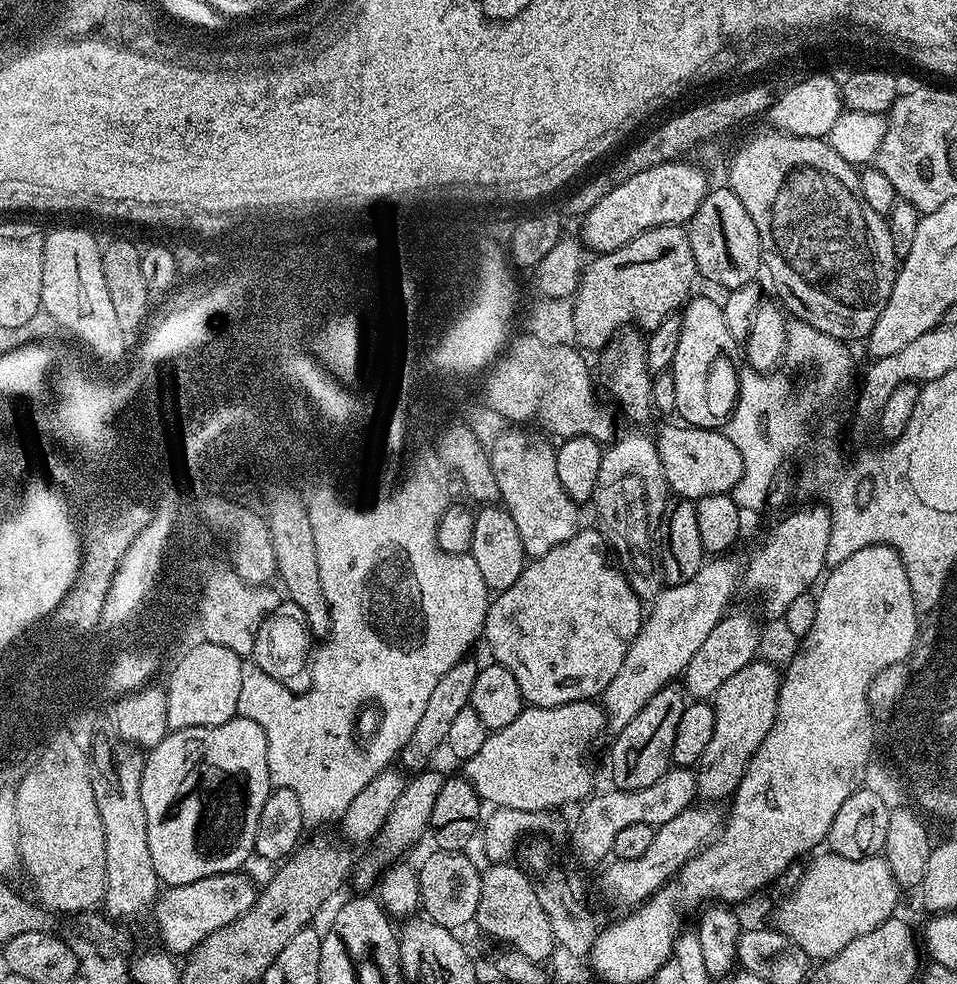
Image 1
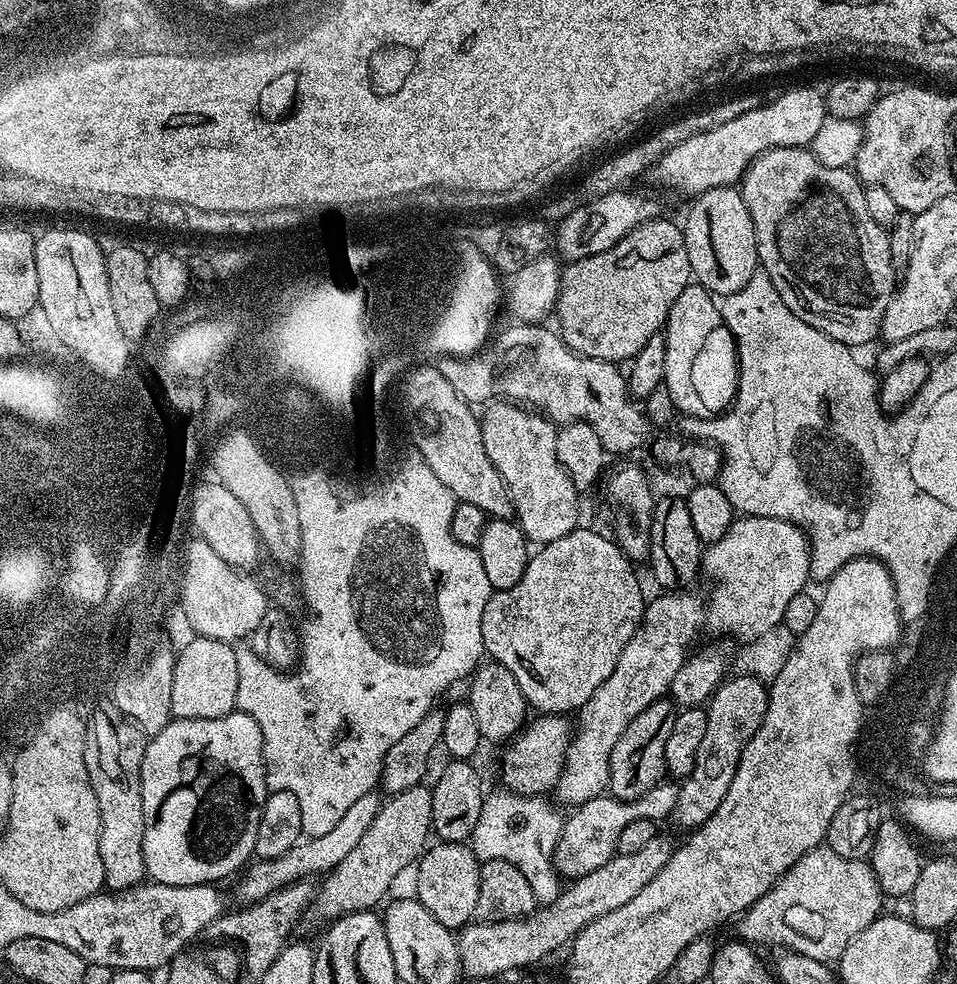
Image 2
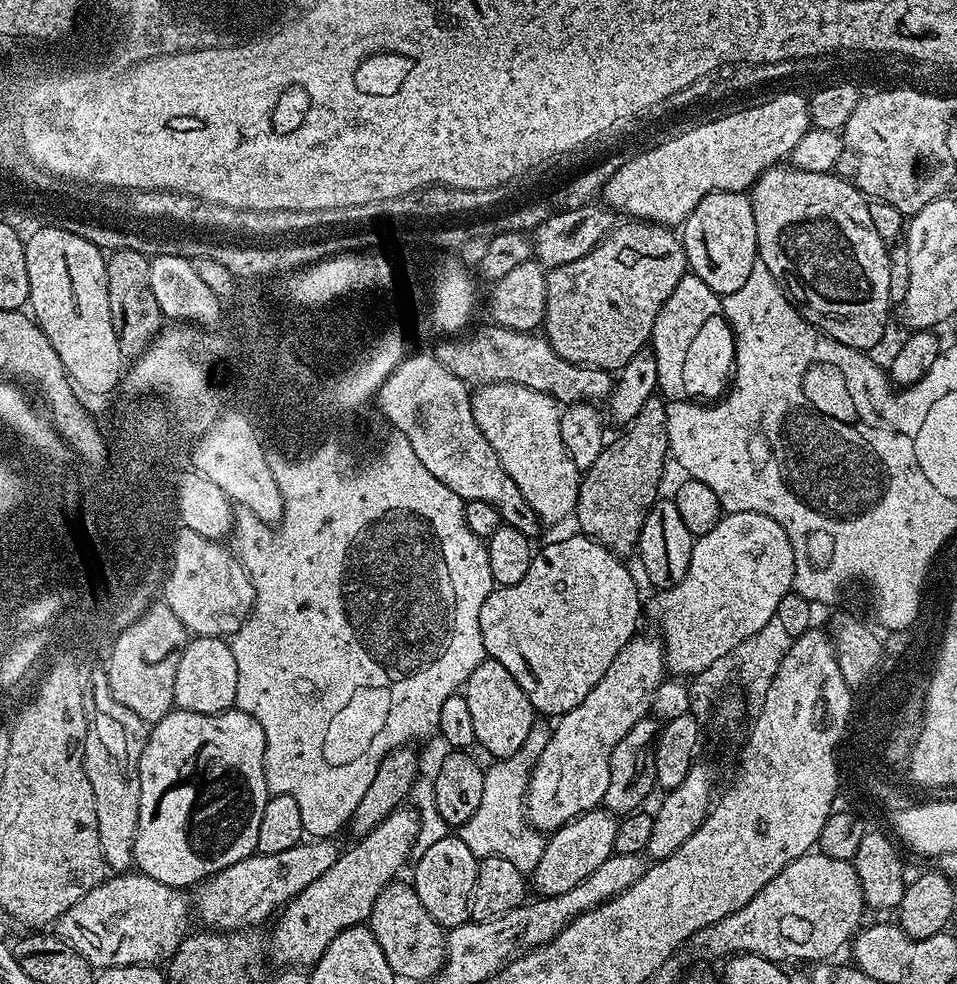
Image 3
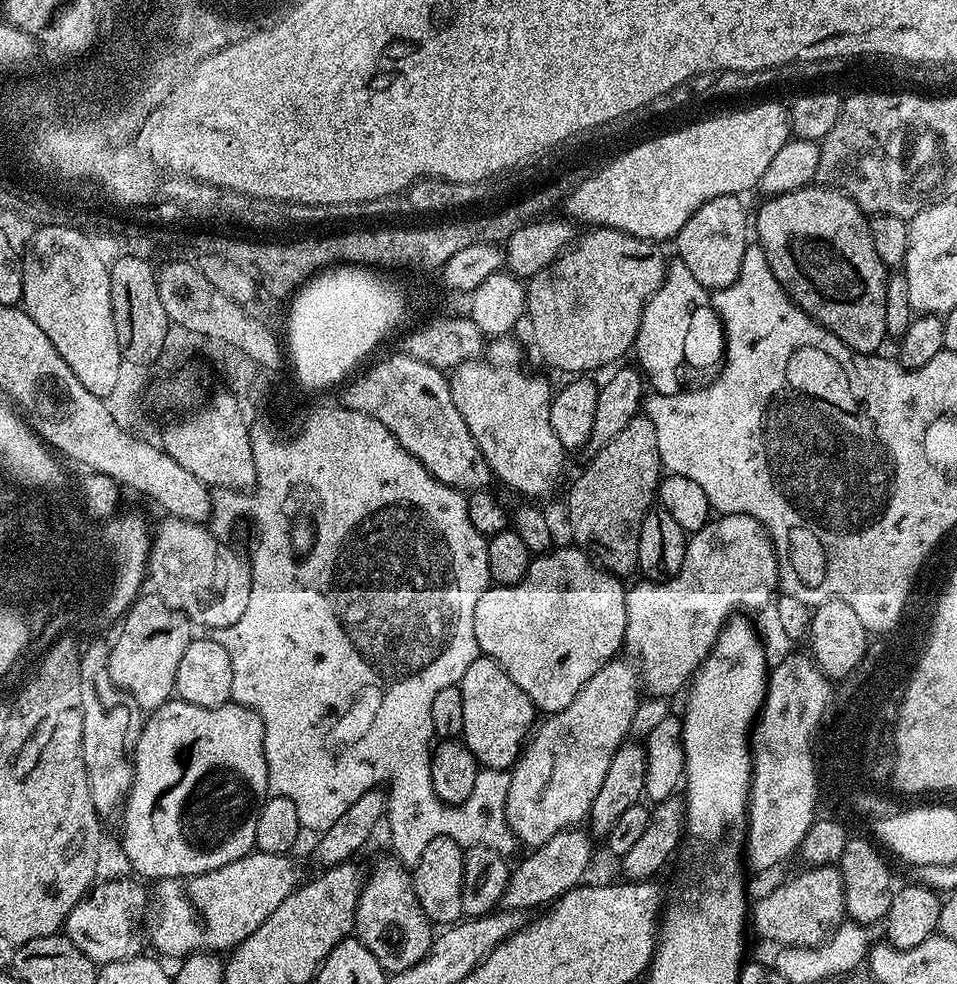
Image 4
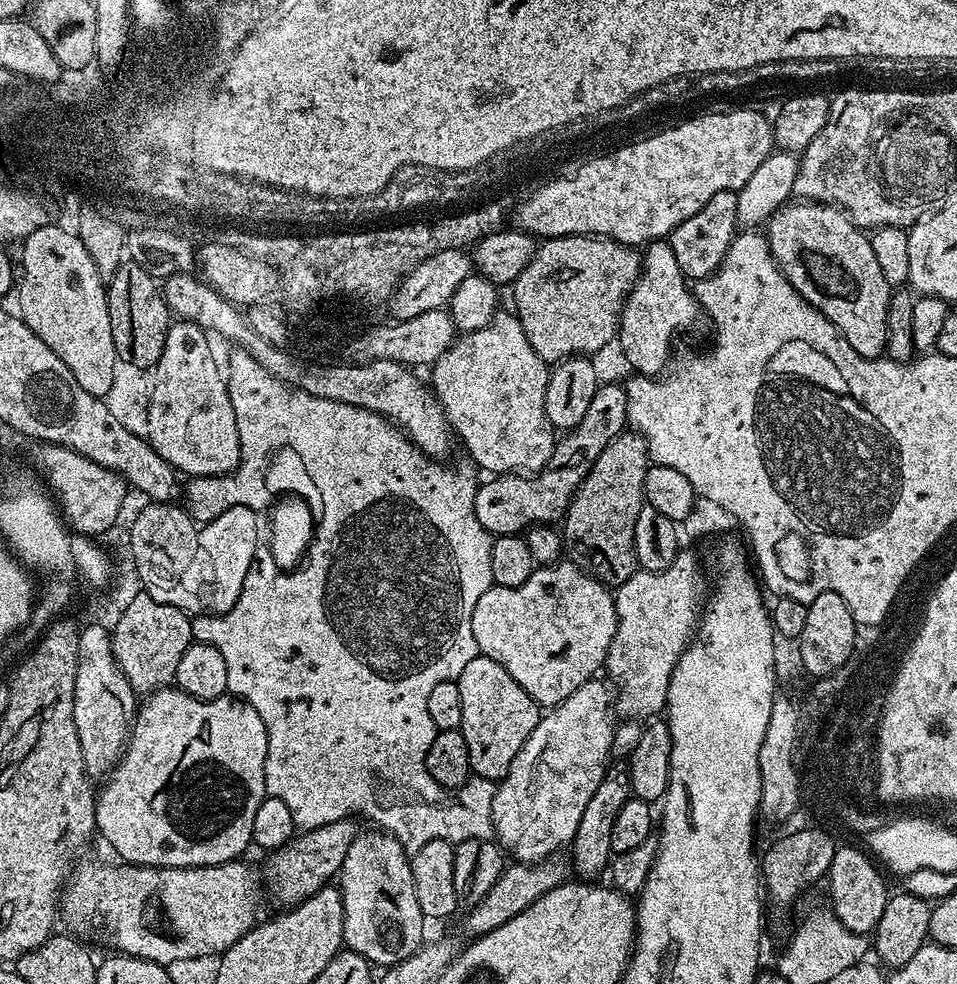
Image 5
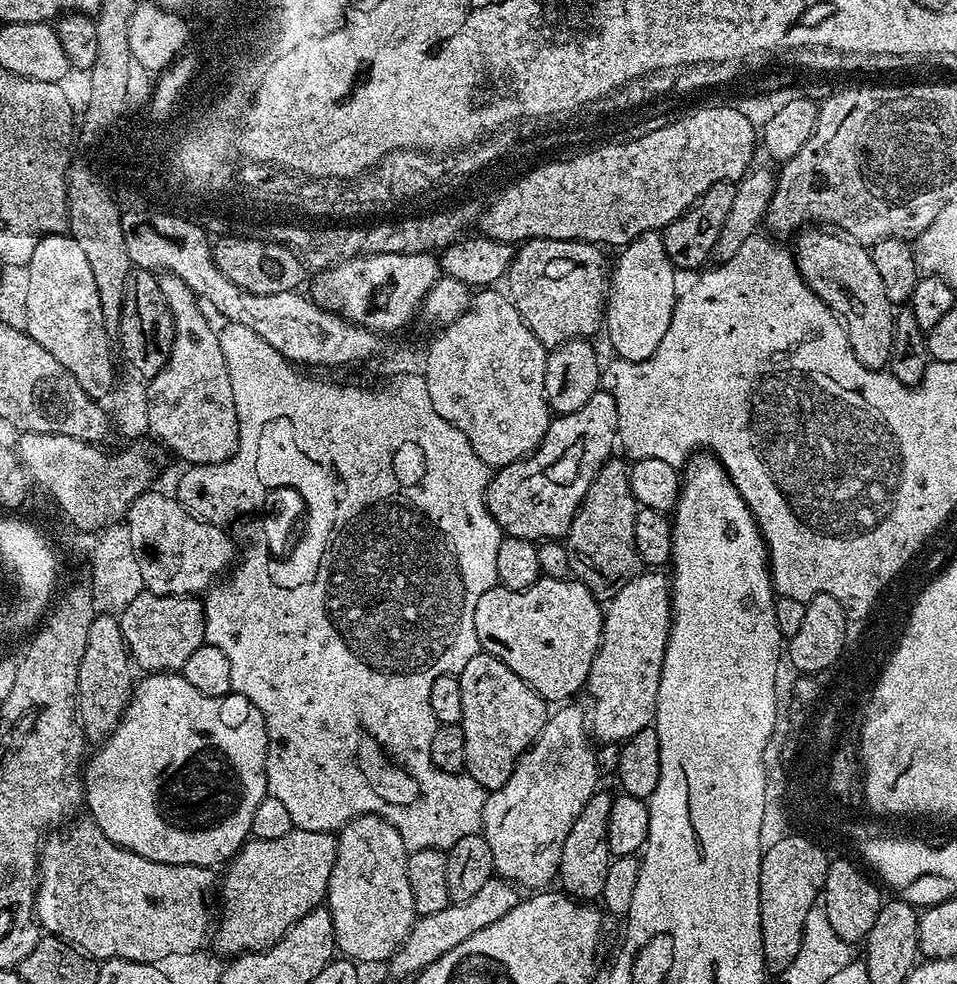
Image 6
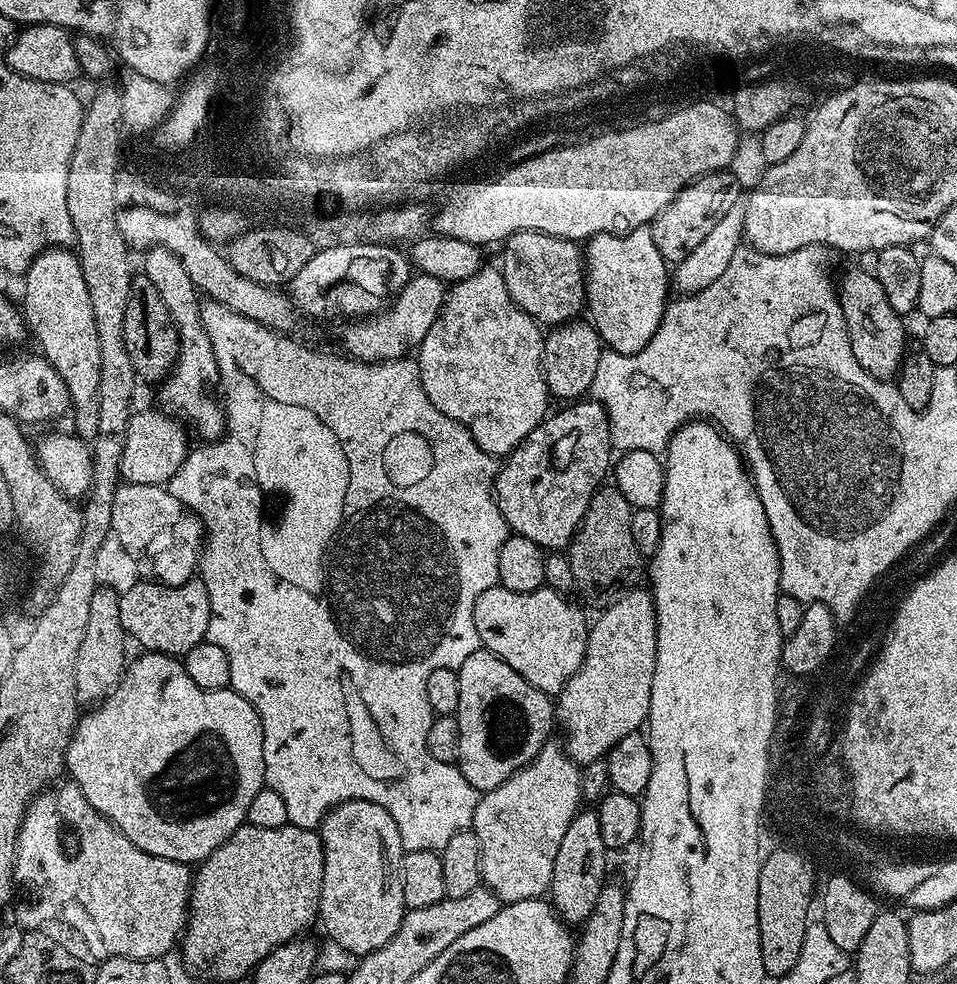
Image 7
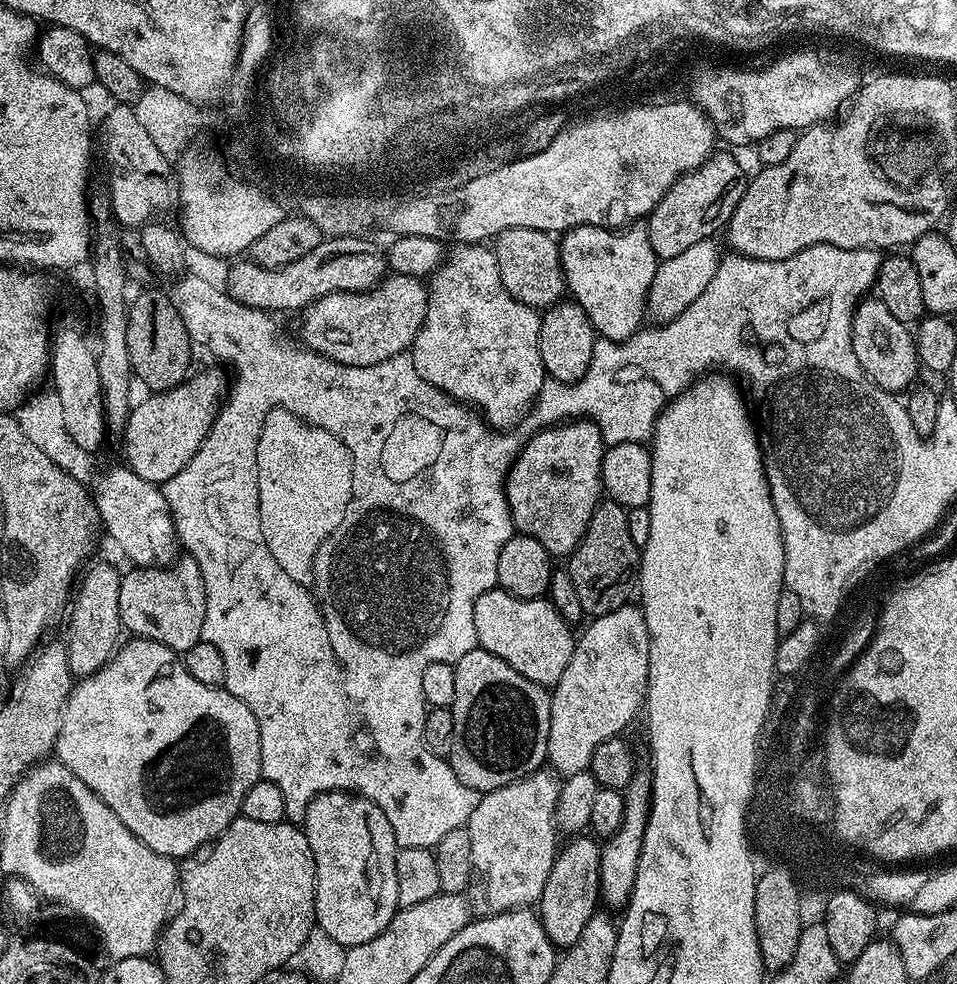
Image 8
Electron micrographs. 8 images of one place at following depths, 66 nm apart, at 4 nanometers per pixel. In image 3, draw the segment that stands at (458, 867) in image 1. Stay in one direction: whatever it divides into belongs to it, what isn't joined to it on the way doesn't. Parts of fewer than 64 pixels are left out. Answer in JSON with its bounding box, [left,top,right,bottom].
[410,834,478,930]

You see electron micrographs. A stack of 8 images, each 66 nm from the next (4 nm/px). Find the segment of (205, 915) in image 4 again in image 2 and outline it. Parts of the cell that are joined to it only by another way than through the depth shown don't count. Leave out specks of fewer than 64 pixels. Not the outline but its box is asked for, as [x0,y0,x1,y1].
[239,791,382,906]

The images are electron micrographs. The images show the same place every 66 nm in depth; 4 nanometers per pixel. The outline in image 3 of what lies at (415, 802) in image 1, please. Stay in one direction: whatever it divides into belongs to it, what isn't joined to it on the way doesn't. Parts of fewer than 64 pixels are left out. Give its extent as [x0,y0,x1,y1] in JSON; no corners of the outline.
[270,806,419,968]

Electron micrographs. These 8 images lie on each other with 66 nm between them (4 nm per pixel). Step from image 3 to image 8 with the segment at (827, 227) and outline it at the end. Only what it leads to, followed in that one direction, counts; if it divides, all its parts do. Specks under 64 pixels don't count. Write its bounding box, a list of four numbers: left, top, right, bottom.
[852,298,918,394]

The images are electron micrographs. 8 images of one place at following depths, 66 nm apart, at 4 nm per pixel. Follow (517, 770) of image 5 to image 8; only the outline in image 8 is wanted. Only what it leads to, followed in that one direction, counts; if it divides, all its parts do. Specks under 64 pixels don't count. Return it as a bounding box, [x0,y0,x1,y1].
[467,770,562,913]

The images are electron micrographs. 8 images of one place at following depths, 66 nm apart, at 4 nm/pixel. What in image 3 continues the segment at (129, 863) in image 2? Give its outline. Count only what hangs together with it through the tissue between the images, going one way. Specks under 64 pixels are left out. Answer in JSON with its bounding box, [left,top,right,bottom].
[84,671,150,874]

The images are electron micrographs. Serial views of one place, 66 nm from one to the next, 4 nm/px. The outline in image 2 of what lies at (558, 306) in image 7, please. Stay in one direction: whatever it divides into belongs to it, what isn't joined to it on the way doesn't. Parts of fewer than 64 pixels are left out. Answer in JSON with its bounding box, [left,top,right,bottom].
[554,218,693,365]

